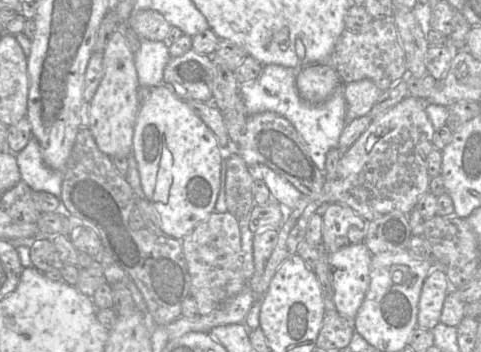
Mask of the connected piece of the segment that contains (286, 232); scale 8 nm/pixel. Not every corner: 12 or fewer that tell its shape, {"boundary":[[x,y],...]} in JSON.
{"boundary":[[408,95],[342,153],[320,196],[286,213],[263,298],[311,216],[344,203],[368,222],[429,190],[435,129]]}

